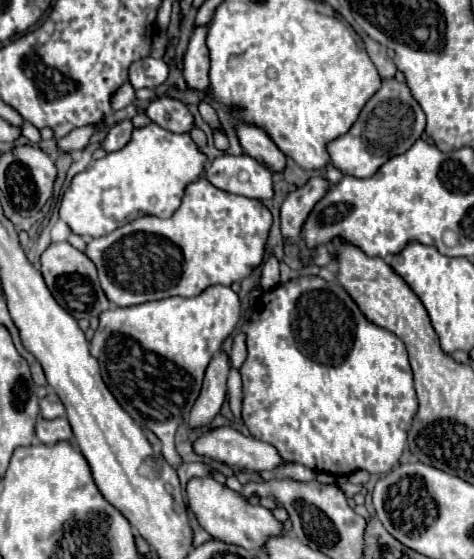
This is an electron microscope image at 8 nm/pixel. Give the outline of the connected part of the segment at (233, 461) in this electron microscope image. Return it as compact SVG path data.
M232 426L212 428L192 442L192 450L198 456L206 456L230 466L262 472L282 464L274 446L260 442L252 436L244 436Z

